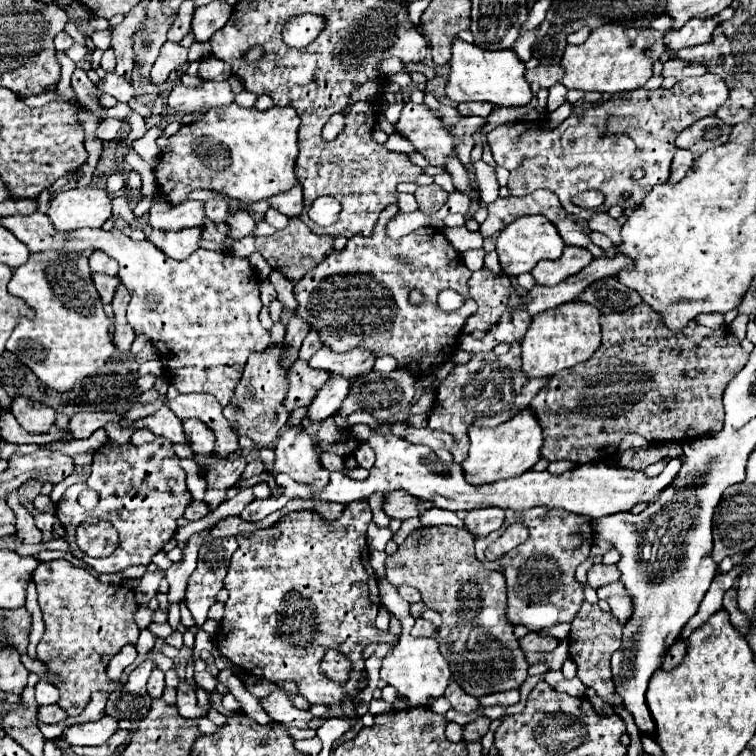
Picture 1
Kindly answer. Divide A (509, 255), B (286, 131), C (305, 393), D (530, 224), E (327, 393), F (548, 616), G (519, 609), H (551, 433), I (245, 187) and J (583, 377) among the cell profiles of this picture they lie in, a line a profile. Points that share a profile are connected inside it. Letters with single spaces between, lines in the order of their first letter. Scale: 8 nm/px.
A D
B I
C
E
F G
H J

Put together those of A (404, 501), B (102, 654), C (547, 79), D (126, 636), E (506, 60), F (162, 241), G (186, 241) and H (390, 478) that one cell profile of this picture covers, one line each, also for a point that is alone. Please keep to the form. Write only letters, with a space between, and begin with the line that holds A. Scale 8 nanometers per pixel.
A
B D
C
E
F G
H

